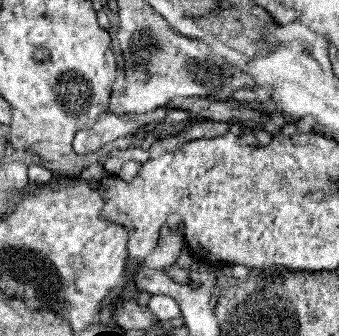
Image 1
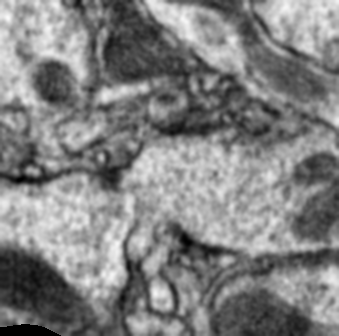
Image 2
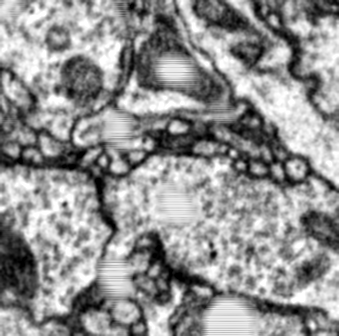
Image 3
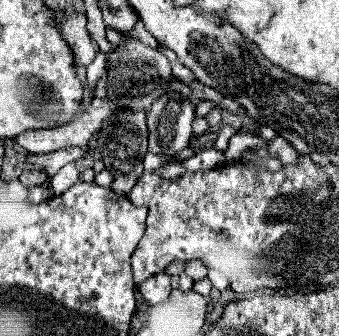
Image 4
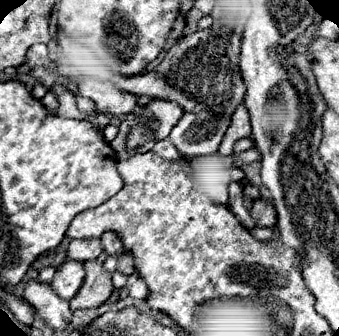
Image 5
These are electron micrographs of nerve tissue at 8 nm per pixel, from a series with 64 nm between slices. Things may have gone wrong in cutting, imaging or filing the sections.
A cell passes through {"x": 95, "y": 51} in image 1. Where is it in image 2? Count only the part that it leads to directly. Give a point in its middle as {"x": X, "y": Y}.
{"x": 24, "y": 49}

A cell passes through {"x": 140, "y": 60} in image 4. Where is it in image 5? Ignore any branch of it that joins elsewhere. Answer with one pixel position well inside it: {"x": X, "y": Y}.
{"x": 200, "y": 72}

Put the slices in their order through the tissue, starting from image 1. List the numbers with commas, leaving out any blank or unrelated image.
1, 3, 2, 5, 4

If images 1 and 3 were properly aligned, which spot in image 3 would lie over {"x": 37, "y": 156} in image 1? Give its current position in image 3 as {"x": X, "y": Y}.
{"x": 34, "y": 138}

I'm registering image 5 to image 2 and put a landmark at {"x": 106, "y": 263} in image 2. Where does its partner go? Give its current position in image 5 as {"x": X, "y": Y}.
{"x": 49, "y": 217}

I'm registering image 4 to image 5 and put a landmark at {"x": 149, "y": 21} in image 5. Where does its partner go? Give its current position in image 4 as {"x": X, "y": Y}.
{"x": 59, "y": 69}

